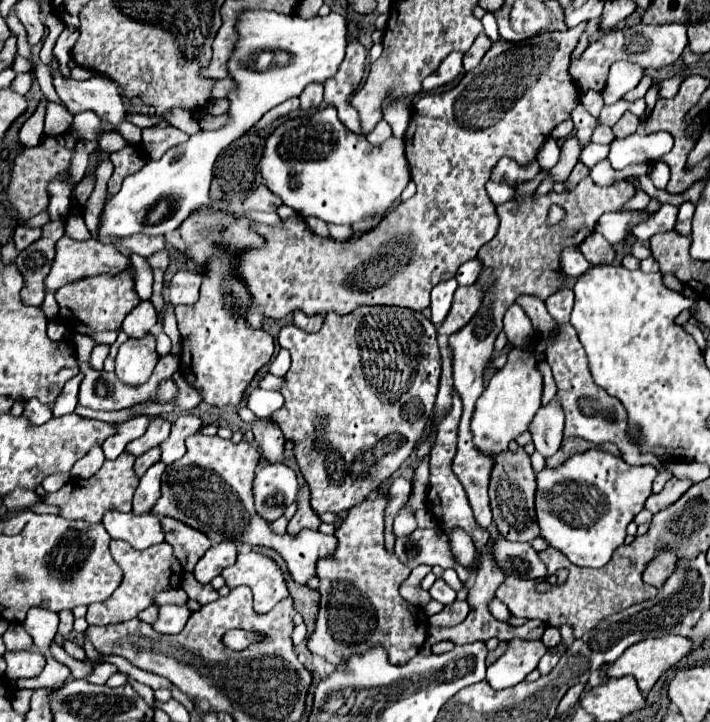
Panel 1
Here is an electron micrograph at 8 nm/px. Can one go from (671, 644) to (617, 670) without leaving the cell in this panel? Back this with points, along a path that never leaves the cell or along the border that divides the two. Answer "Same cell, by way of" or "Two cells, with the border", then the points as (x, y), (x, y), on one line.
Same cell, by way of (641, 658)

